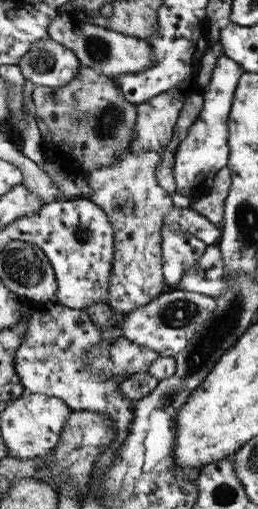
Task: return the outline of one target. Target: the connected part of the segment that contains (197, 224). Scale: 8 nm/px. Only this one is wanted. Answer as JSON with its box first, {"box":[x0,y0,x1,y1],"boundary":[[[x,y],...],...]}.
{"box":[163,207,222,245],"boundary":[[[173,207],[166,214],[163,229],[168,227],[178,227],[182,231],[190,232],[206,245],[214,245],[222,235],[220,226],[216,226],[207,216],[200,215],[191,208]]]}

